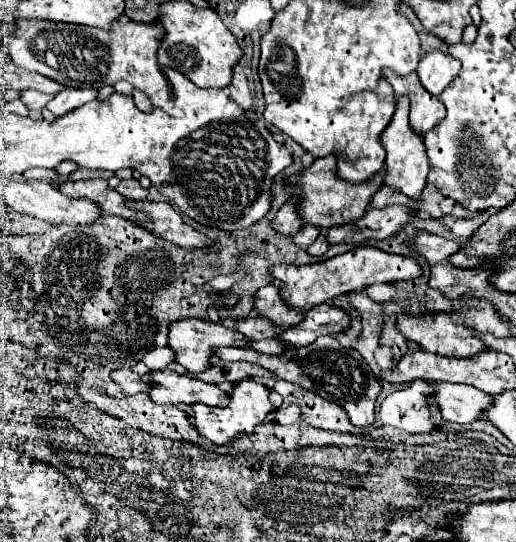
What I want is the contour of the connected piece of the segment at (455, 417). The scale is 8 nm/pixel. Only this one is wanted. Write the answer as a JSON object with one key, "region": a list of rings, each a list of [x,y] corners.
{"region":[[[429,381],[429,385],[433,387],[433,399],[437,401],[441,417],[445,421],[471,423],[475,419],[481,419],[483,411],[491,403],[491,397],[487,393],[481,393],[471,385],[457,385],[445,381]]]}

